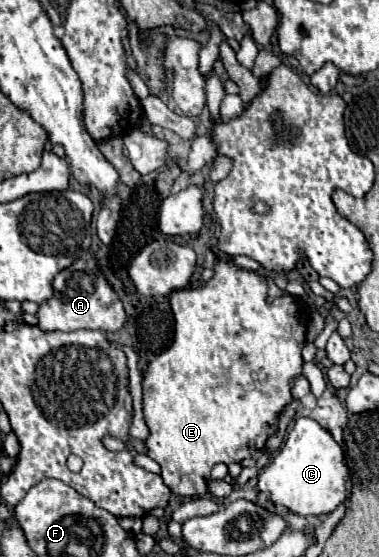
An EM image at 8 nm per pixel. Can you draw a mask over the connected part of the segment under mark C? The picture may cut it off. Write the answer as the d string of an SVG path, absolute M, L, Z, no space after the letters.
M298 417L280 445L280 451L272 455L272 465L266 465L258 475L258 491L270 491L274 503L302 517L328 515L346 499L346 477L344 451L330 431L310 417Z

